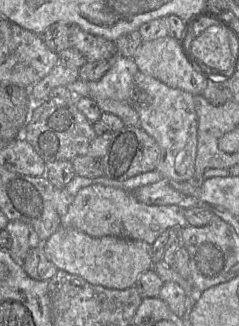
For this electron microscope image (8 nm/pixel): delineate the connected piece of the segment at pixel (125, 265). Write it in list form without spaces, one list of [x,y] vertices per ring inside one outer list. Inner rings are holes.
[[[59,227],[41,246],[46,258],[59,270],[109,289],[127,289],[134,286],[138,277],[153,265],[151,247],[144,241],[114,236],[97,238],[75,228]]]

